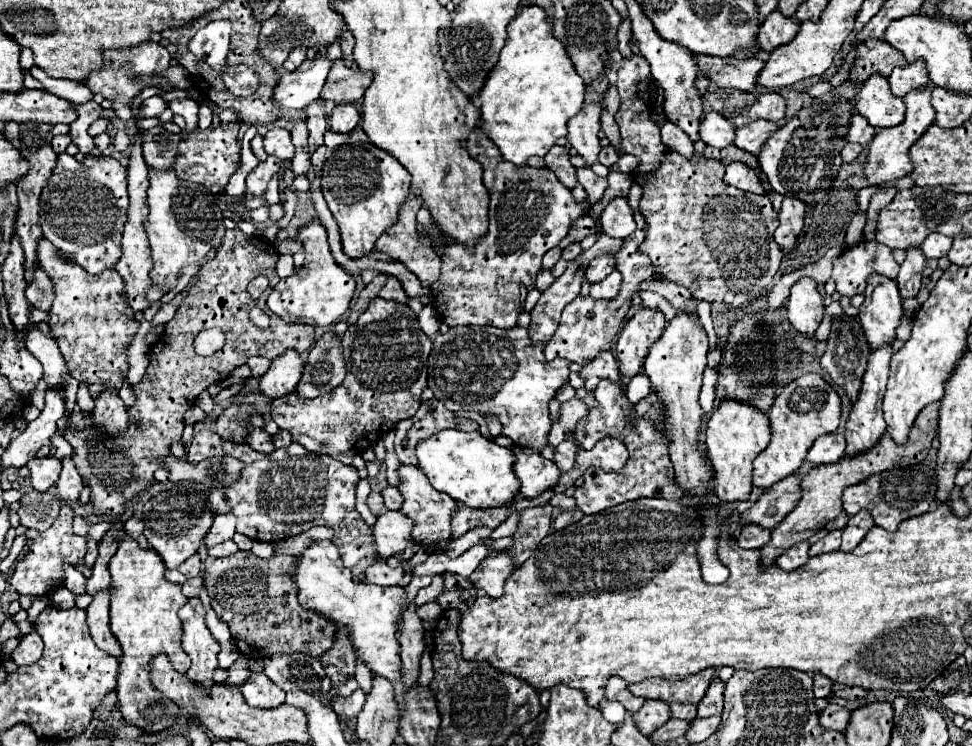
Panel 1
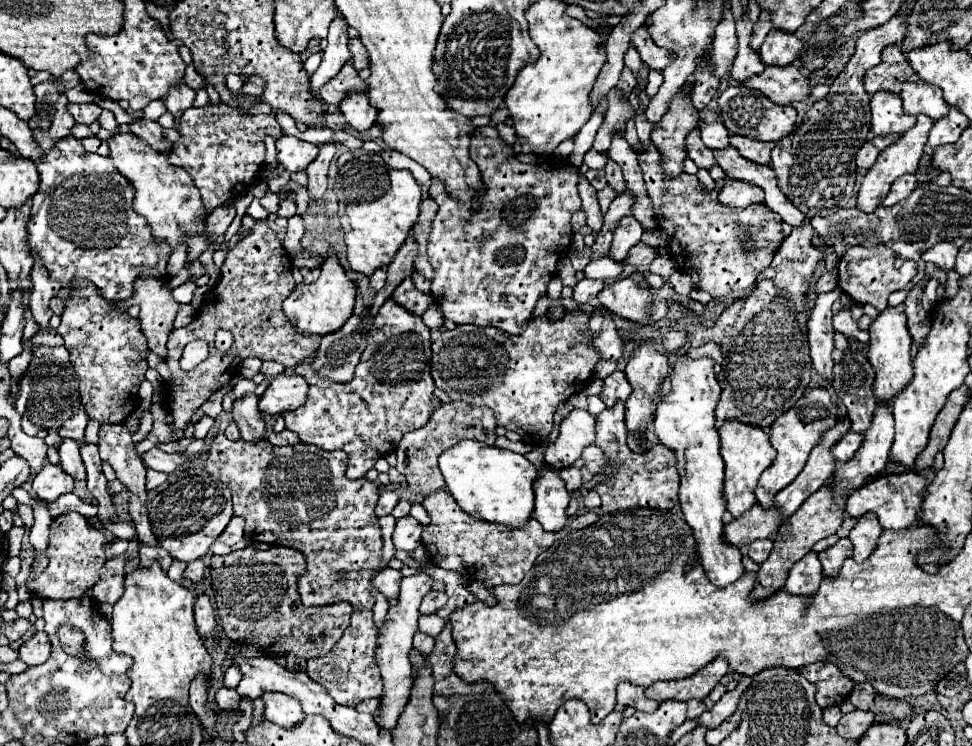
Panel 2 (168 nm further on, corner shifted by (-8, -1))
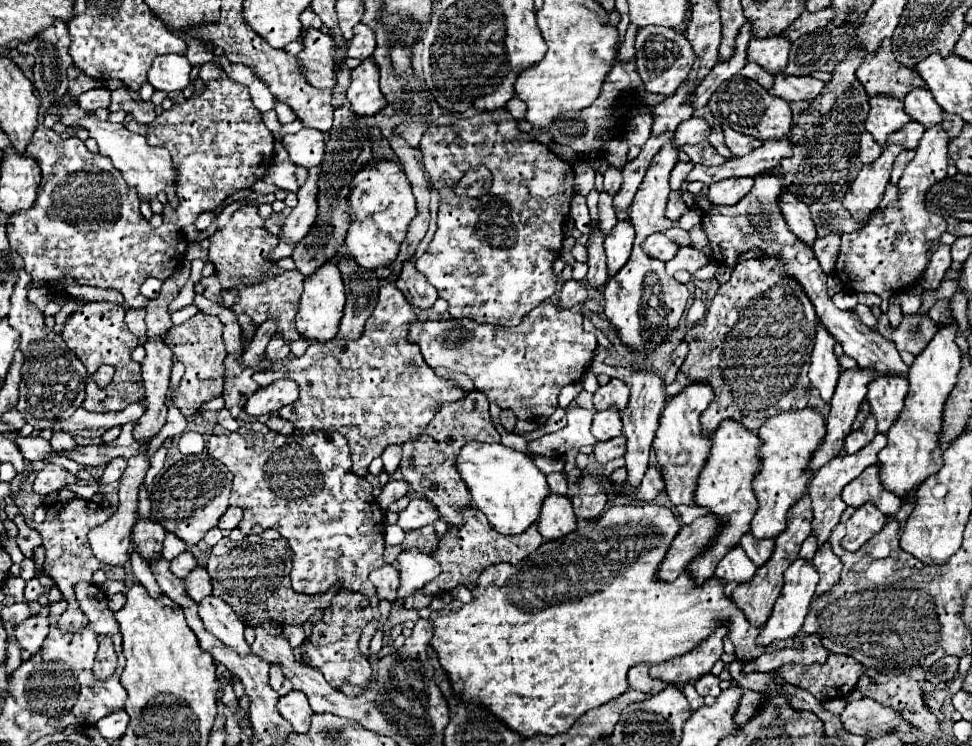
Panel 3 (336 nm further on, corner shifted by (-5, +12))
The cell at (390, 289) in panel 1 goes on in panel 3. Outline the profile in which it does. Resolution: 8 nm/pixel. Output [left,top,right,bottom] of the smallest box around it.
[396,260,436,310]

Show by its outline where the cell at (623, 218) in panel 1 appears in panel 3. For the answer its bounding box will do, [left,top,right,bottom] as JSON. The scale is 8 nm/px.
[604,220,634,276]

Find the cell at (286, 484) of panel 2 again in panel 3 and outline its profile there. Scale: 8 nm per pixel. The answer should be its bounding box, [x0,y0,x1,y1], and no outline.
[208,422,384,598]

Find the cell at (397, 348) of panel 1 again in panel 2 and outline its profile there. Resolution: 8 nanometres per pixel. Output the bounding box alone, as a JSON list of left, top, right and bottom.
[283,299,441,477]

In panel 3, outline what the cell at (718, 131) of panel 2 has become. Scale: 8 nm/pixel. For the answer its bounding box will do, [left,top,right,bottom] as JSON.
[674,118,710,148]

